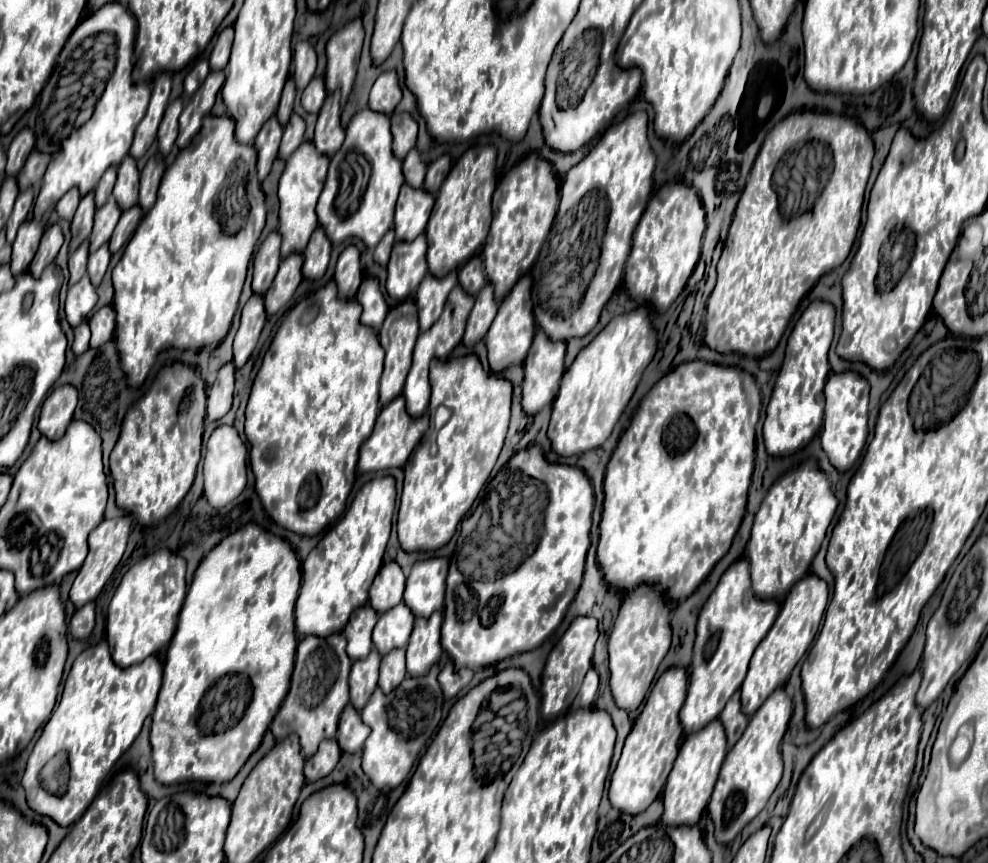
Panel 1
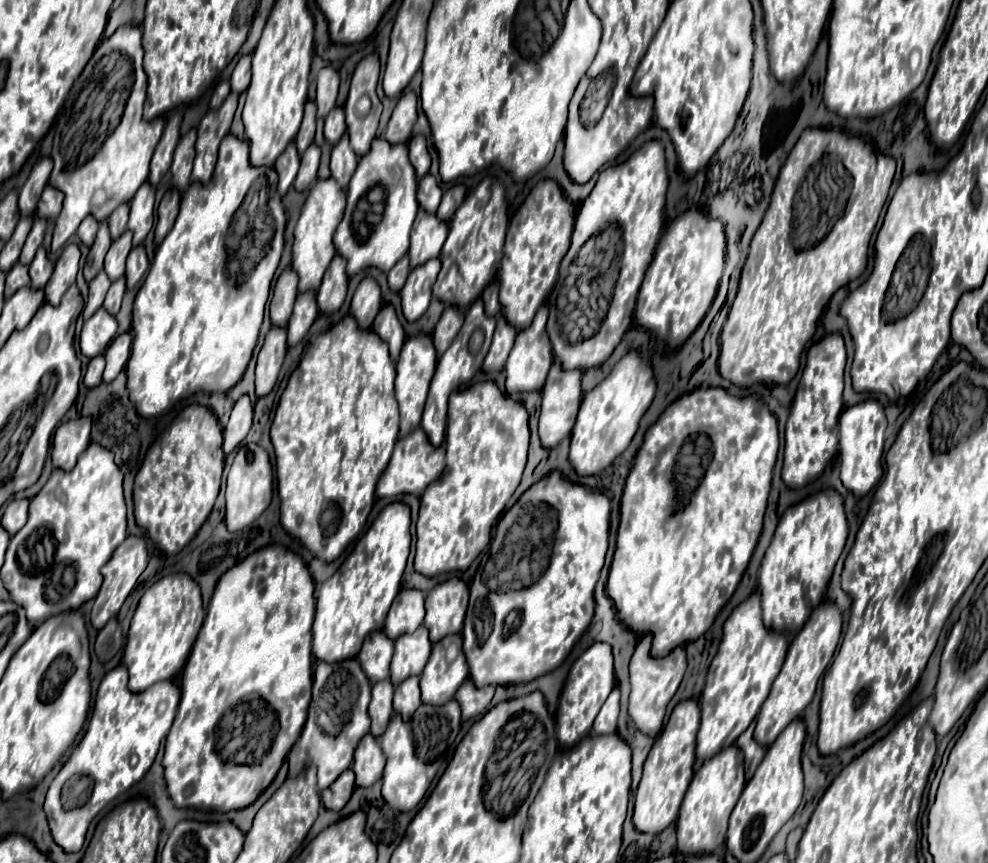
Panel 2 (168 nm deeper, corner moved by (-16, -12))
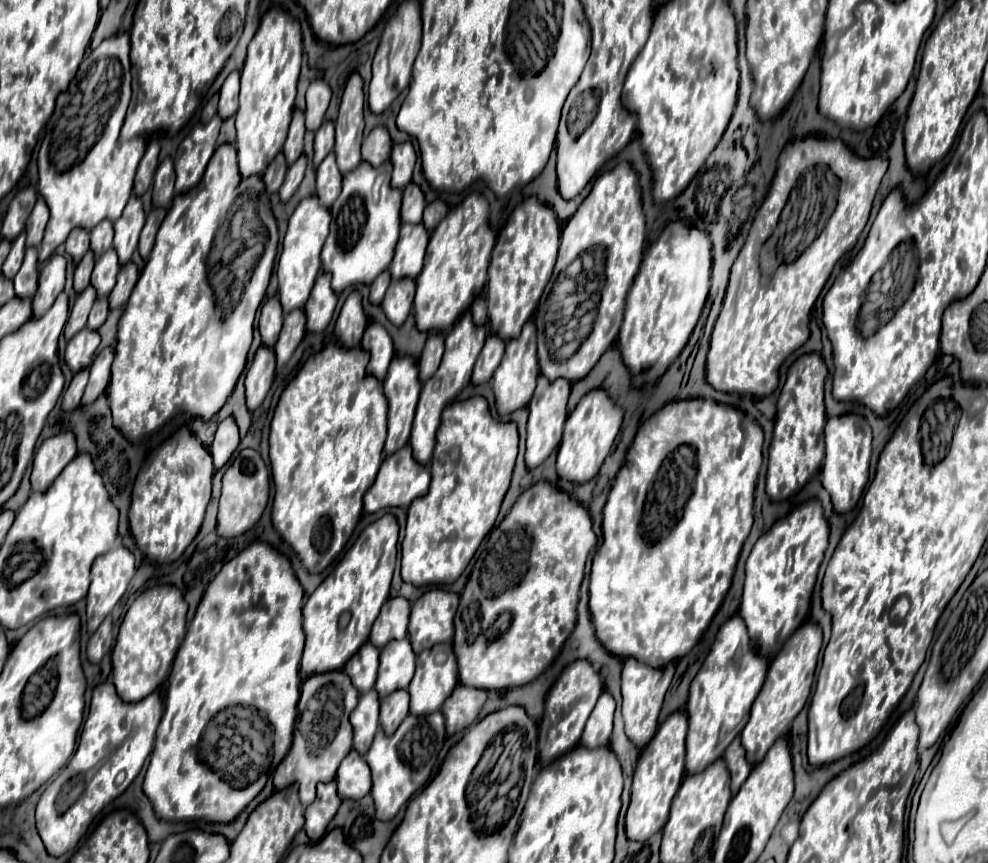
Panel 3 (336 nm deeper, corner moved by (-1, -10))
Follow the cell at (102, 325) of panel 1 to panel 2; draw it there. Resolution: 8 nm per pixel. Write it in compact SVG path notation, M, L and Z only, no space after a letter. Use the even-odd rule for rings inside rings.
M124 333L112 341L112 345L106 349L104 359L106 359L106 369L104 369L104 383L112 383L120 371L124 371L126 361L130 357L130 345L132 345L132 335Z

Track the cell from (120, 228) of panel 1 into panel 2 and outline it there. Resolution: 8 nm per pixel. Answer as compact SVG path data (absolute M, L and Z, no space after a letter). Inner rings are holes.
M142 245L134 247L128 255L128 267L126 267L126 285L128 285L128 289L134 289L142 281L142 277L148 271L148 265L150 263L148 263L144 247Z

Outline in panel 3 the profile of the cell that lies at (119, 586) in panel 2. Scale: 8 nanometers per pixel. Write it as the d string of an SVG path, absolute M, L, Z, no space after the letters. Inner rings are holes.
M117 545L97 557L91 567L91 587L87 593L87 631L93 633L123 597L135 573L133 553Z

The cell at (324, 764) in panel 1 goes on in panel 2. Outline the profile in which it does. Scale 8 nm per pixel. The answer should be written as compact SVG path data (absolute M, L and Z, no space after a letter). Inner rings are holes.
M352 769L344 771L344 775L340 775L340 779L336 779L336 783L332 783L332 787L328 787L328 791L322 793L322 803L326 809L332 809L332 811L340 811L350 795L354 791L354 773Z

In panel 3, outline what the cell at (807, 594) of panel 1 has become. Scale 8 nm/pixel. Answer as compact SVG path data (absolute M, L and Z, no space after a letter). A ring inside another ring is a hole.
M805 621L805 625L801 625L797 633L789 637L789 641L785 641L785 649L781 649L781 653L777 653L777 657L771 661L765 685L751 707L749 723L741 731L741 743L747 751L747 761L751 765L759 763L765 757L767 749L773 745L777 737L789 733L791 721L803 709L809 697L819 649L821 649L821 627L815 621Z

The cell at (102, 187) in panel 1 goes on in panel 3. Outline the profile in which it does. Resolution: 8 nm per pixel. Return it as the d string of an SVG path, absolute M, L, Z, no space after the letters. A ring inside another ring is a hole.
M109 219L101 221L99 225L95 225L91 231L91 249L95 253L95 257L99 257L101 253L105 253L111 247L113 241L113 223Z

